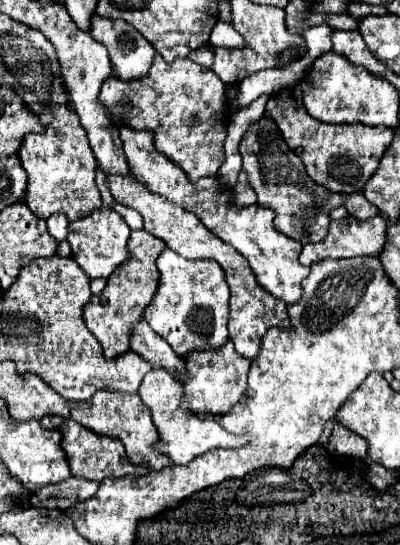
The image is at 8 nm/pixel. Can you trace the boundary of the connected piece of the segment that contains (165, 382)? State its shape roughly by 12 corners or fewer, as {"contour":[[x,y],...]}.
{"contour":[[153,367],[139,397],[161,433],[157,449],[175,465],[249,435],[181,407],[183,385]]}

